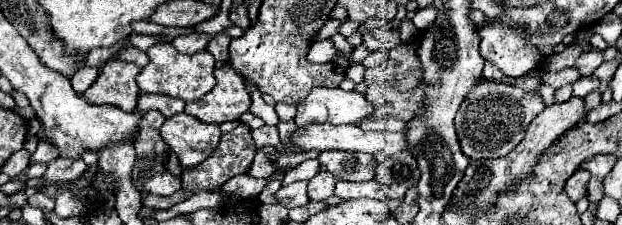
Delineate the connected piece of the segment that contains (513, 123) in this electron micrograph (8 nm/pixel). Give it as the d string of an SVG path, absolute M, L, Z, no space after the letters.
M480 76L480 80L474 84L474 88L466 94L466 98L460 104L458 116L456 116L456 134L462 152L472 160L482 158L498 158L514 150L524 134L528 124L544 110L544 102L540 92L524 92L518 86L512 84L500 84L492 82Z

